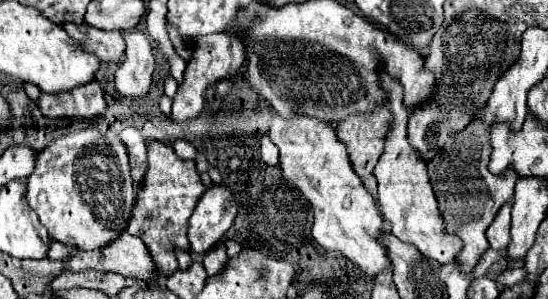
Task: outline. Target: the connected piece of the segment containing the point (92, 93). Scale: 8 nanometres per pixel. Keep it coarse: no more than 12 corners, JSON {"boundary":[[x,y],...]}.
{"boundary":[[98,81],[42,93],[50,119],[100,117],[108,109]]}

